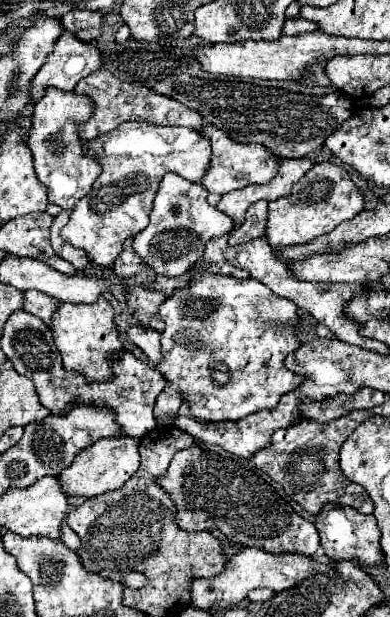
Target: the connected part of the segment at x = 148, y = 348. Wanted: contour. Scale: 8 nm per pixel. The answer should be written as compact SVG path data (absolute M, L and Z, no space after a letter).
M130 326L127 334L132 346L138 346L152 362L160 362L160 332L146 326Z

